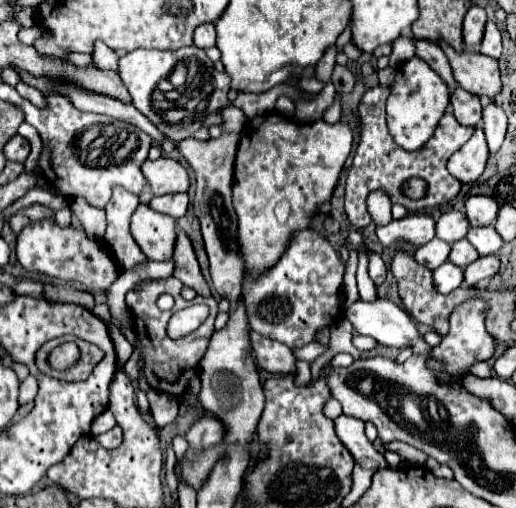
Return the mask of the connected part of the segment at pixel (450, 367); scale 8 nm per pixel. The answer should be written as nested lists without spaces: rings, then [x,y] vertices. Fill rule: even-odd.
[[[480,298],[474,300],[466,300],[464,304],[460,304],[452,316],[449,318],[449,332],[448,336],[442,338],[442,342],[434,348],[432,356],[434,358],[444,358],[444,372],[450,374],[466,374],[468,366],[480,360],[488,360],[494,352],[494,338],[486,332],[484,328],[484,316],[486,316],[488,304]]]

